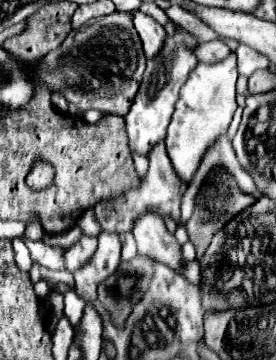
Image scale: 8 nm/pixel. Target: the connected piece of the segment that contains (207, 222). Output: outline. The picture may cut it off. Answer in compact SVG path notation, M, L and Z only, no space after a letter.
M224 171L212 173L212 175L208 177L208 181L204 183L204 187L202 187L198 199L196 199L196 211L194 211L192 219L188 219L186 225L184 225L186 231L188 231L188 235L190 235L190 241L196 245L198 257L204 255L204 251L206 251L206 247L208 247L212 235L214 235L220 227L224 227L224 225L228 223L228 219L232 219L236 213L240 213L242 209L246 209L246 207L252 205L254 201L256 201L256 197L242 193L242 191L238 189L236 181L234 181L228 173L224 173Z

